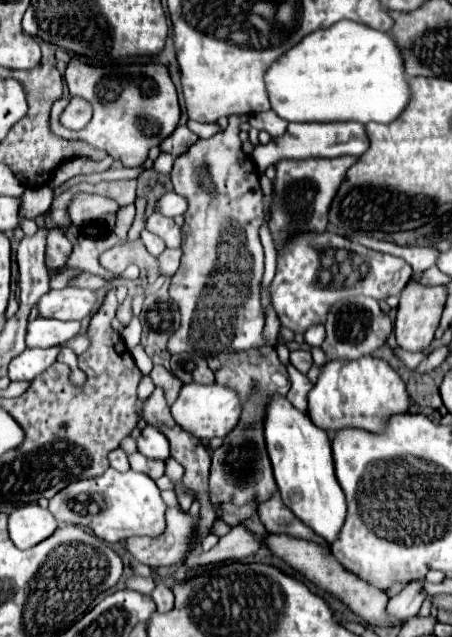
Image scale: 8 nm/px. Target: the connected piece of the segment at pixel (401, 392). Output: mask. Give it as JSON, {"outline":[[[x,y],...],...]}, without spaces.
{"outline":[[[366,355],[354,361],[330,361],[322,367],[322,375],[308,395],[308,415],[324,431],[346,427],[382,433],[392,415],[408,413],[410,397],[400,375],[382,359]]]}

